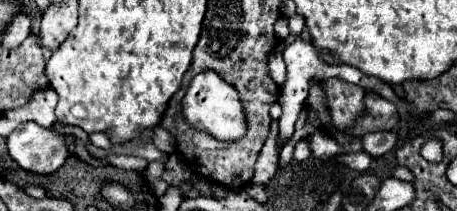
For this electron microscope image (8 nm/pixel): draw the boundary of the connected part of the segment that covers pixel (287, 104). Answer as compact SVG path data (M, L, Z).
M295 40L291 46L285 48L283 58L285 58L285 64L287 64L287 80L285 80L285 84L281 86L281 94L279 94L279 104L281 104L281 108L283 108L283 114L281 114L281 118L279 118L279 144L285 144L285 142L293 136L293 126L295 126L295 122L297 122L297 118L299 118L299 112L301 112L305 100L307 100L307 94L309 94L309 78L313 78L313 76L315 76L317 80L327 80L327 78L339 76L339 78L349 80L349 82L353 82L353 84L359 84L359 86L363 86L363 88L373 88L373 90L379 92L385 100L397 104L401 110L407 108L407 102L405 102L403 98L399 98L399 96L395 94L395 90L389 88L389 84L385 84L385 82L381 82L381 80L377 80L377 78L373 78L373 76L369 78L369 76L365 76L361 70L357 70L357 68L353 68L353 66L349 66L349 64L345 64L345 66L343 66L343 64L335 64L335 66L325 64L323 60L317 58L315 48L313 48L309 42Z

